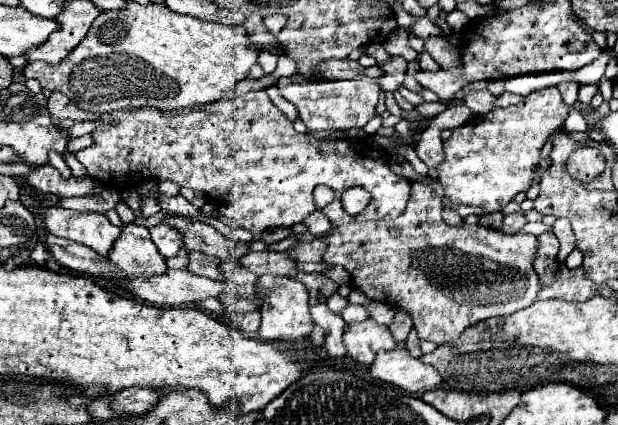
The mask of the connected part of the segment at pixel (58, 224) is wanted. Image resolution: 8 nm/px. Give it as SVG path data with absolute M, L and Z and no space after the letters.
M52 206L46 210L44 222L54 236L62 236L90 246L100 256L108 256L108 250L112 248L116 234L120 234L120 228L110 224L106 214L98 212L76 212Z

